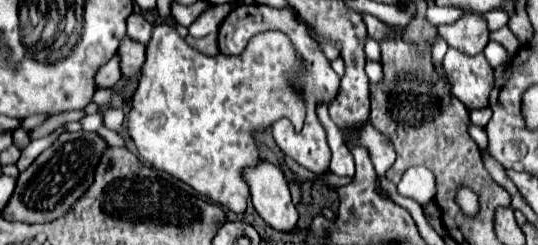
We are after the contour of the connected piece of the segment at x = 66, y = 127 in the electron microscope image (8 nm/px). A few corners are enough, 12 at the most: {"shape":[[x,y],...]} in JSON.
{"shape":[[83,110],[54,115],[29,131],[31,140],[56,130],[82,130]]}

